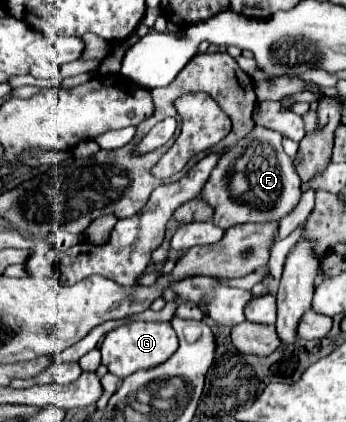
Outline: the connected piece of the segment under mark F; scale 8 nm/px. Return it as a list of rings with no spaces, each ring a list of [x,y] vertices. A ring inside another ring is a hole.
[[[255,125],[247,137],[231,145],[209,175],[209,181],[197,195],[213,209],[213,225],[227,229],[241,223],[269,223],[289,215],[301,201],[301,179],[293,161],[285,155],[281,133]],[[237,177],[245,179],[245,191],[237,191]]]

